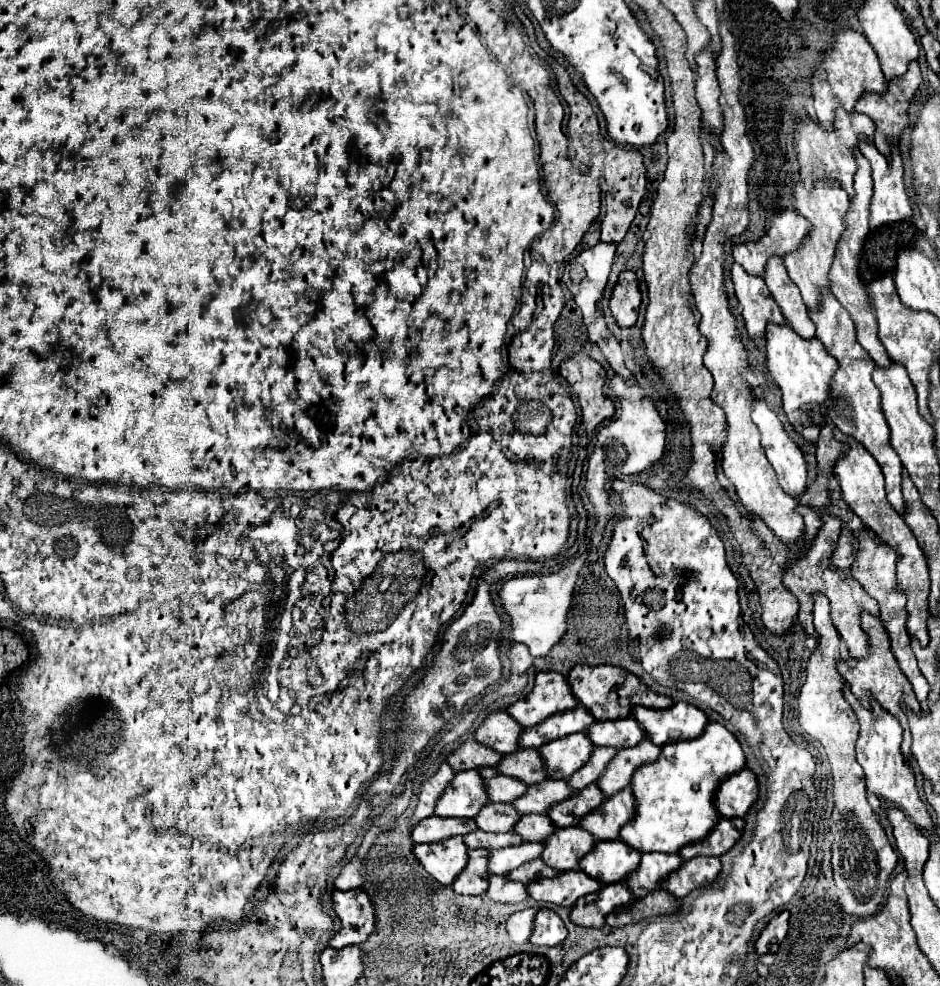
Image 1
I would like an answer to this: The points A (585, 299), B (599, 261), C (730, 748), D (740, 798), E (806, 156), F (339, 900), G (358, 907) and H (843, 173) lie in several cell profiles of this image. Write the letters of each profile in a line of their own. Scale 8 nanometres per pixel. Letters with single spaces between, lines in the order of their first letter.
A B
C
D
E H
F G

